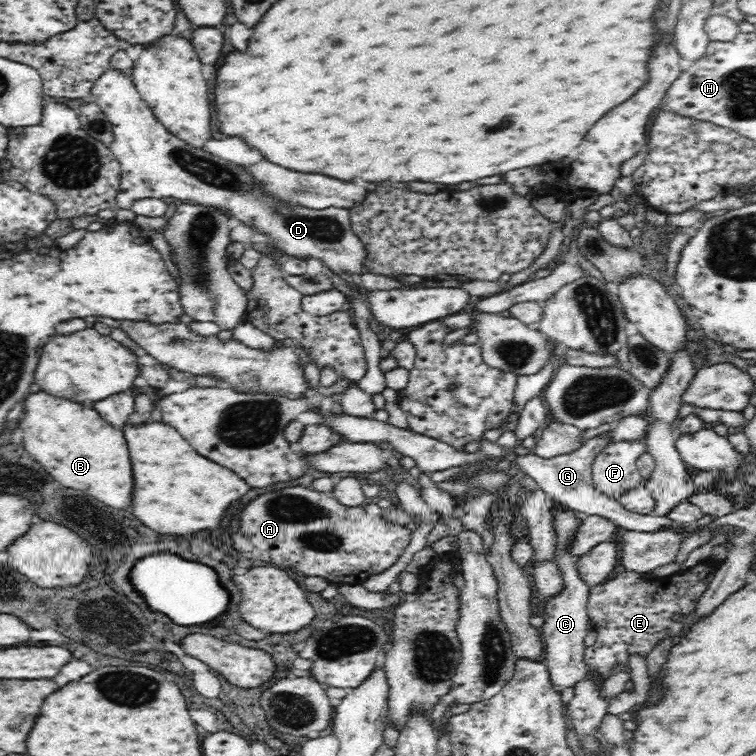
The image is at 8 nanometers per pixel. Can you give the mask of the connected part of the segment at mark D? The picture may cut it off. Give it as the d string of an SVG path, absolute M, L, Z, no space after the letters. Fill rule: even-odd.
M108 70L96 81L92 87L91 96L87 100L102 109L113 127L113 139L108 147L122 168L122 182L120 182L117 194L116 209L131 210L134 202L144 200L144 198L157 198L158 200L176 198L177 203L191 202L208 208L217 208L228 218L233 218L240 224L246 224L255 232L263 234L266 237L267 246L278 250L287 258L300 258L305 261L306 258L318 258L334 274L347 274L358 282L362 274L368 272L366 269L368 251L366 251L366 245L362 244L362 239L352 229L349 209L332 207L320 210L294 203L288 204L288 201L282 201L282 199L274 197L270 191L266 191L266 185L262 184L262 181L258 182L252 176L252 172L248 172L248 168L220 160L202 147L192 146L192 144L180 140L180 137L171 133L160 123L154 111L142 100L129 73Z

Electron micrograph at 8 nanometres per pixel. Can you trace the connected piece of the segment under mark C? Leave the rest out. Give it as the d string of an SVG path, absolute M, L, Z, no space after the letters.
M558 506L555 512L554 527L559 537L556 559L558 559L558 566L562 571L565 588L562 593L556 594L552 600L546 602L546 606L544 606L545 622L540 627L540 633L544 646L543 661L546 663L550 682L562 694L566 688L572 688L588 673L585 662L584 638L591 627L587 611L590 587L580 580L577 565L574 563L576 560L572 560L568 555L568 544L576 536L576 530L581 525L582 517L567 507Z

